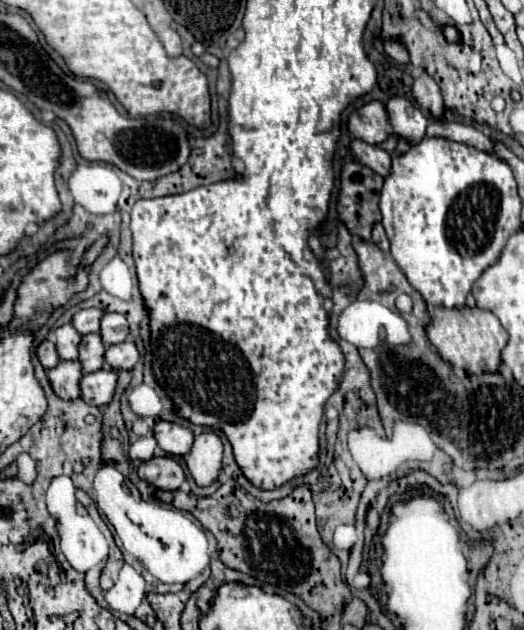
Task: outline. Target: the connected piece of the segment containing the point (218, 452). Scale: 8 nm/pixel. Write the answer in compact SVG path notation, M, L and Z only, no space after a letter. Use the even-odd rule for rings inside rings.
M214 431L196 435L194 445L186 457L190 475L198 485L210 485L220 473L222 461L222 441Z

